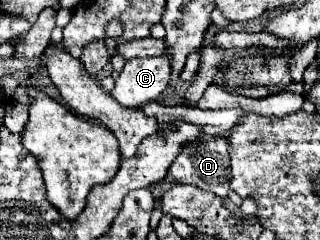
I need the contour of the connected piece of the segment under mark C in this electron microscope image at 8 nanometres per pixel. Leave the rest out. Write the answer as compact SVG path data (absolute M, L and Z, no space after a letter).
M160 54L154 58L132 58L122 68L112 98L122 106L144 106L150 100L156 100L170 82L170 58Z

